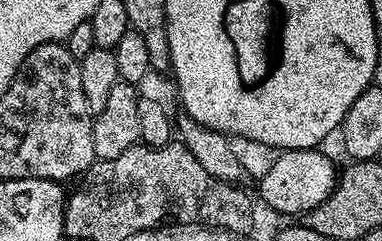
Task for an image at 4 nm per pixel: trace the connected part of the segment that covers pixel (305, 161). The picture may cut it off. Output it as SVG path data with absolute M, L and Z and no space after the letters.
M319 147L289 148L281 151L280 156L264 172L260 180L260 196L268 208L281 212L286 218L300 218L313 212L318 205L336 189L338 168Z

